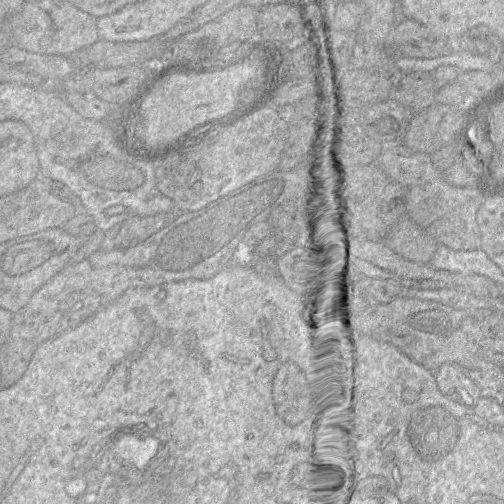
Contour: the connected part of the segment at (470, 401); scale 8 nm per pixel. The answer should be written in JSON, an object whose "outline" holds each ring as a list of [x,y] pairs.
{"outline":[[[442,364],[434,371],[434,376],[445,396],[465,406],[475,405],[484,394],[457,364]]]}

